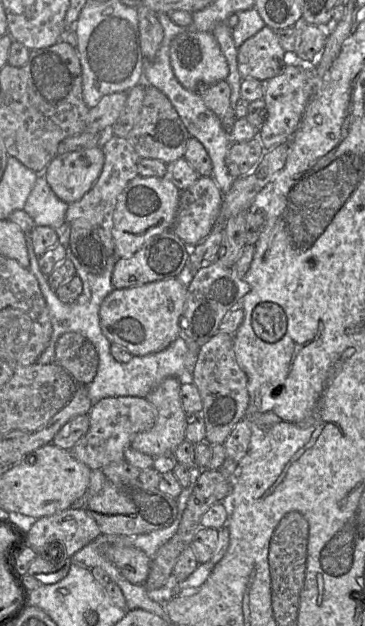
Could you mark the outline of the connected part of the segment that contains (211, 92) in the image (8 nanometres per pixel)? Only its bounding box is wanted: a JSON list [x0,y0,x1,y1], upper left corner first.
[198,80,237,135]

